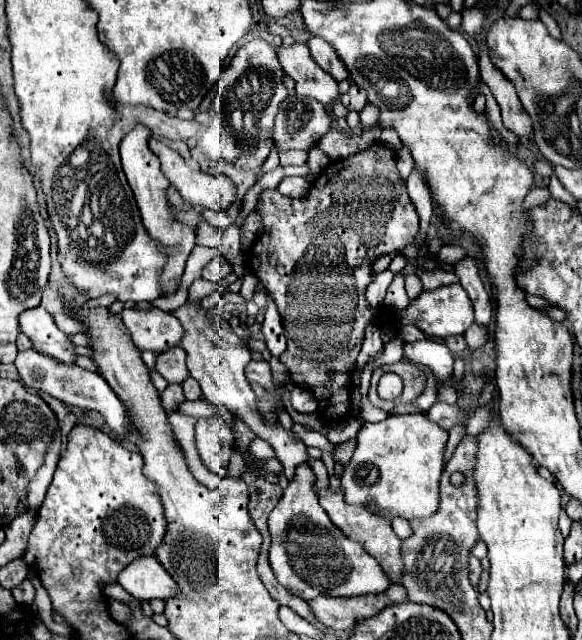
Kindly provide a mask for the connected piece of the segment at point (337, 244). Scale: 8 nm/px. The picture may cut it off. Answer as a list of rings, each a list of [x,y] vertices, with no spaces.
[[[376,143],[372,147],[368,147],[366,151],[360,151],[344,161],[332,161],[312,183],[312,187],[308,189],[308,193],[300,199],[294,199],[294,197],[286,197],[278,191],[262,191],[260,197],[258,197],[258,205],[256,205],[256,213],[260,215],[262,219],[262,235],[258,237],[258,241],[254,243],[254,247],[250,249],[248,253],[248,259],[250,259],[250,269],[254,267],[254,275],[258,277],[258,281],[264,285],[268,297],[276,303],[278,311],[280,311],[280,317],[282,317],[282,325],[284,325],[284,333],[286,333],[286,339],[288,339],[288,349],[282,353],[280,361],[288,367],[288,373],[292,377],[292,381],[310,391],[316,401],[318,401],[318,409],[320,409],[320,415],[328,421],[334,421],[338,417],[346,417],[350,411],[352,411],[352,405],[350,405],[350,397],[348,397],[348,377],[352,373],[352,365],[358,357],[358,351],[362,347],[362,341],[364,341],[364,331],[370,323],[378,323],[382,321],[380,313],[370,309],[368,301],[366,301],[366,287],[372,283],[374,279],[374,273],[372,273],[372,265],[376,263],[378,257],[382,255],[388,255],[388,253],[394,253],[394,251],[402,251],[408,243],[412,243],[412,239],[416,237],[418,233],[418,219],[416,219],[416,209],[406,193],[406,183],[398,177],[398,171],[396,171],[396,157],[394,153],[382,145],[382,143]]]

